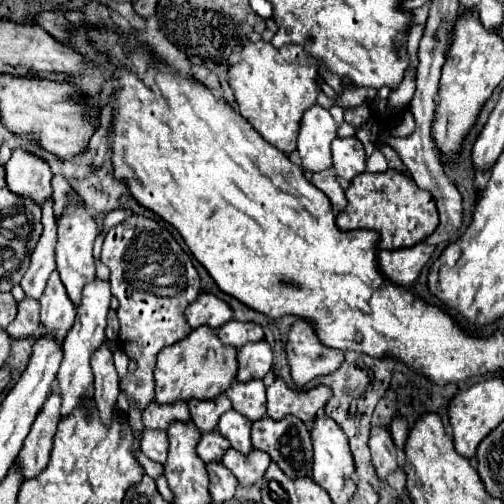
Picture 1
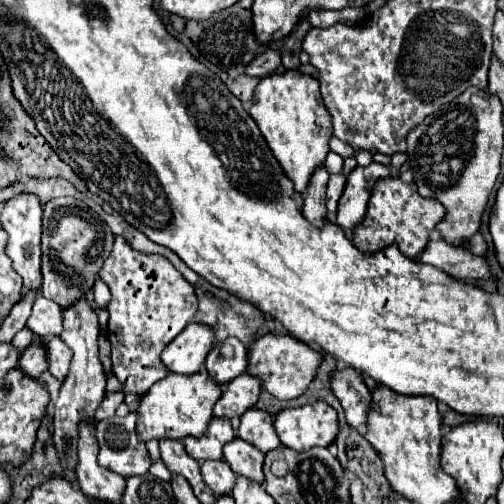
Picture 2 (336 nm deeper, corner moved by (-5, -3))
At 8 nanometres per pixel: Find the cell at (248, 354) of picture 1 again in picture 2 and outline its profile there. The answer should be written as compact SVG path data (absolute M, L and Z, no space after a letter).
M246 371L238 375L238 379L232 379L226 385L224 395L214 405L214 417L240 417L246 409L254 407L260 397L260 379L254 379L254 375L248 375Z

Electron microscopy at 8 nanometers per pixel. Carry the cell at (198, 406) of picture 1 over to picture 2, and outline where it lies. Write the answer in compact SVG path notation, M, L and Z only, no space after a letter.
M214 417L202 437L186 437L184 445L186 451L200 463L206 459L222 459L222 447L224 443L234 439L234 429L230 419L218 419Z

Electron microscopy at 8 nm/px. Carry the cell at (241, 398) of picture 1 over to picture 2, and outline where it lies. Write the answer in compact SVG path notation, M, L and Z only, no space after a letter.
M250 407L250 411L240 417L238 435L248 443L256 445L262 453L268 453L280 445L280 439L274 431L272 415L258 407Z

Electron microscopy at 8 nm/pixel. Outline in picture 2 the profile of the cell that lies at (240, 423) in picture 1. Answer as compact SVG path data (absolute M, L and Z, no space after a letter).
M240 437L232 439L224 447L224 459L228 461L228 465L236 475L244 475L258 483L264 481L264 473L262 473L264 455L252 443L246 443Z

